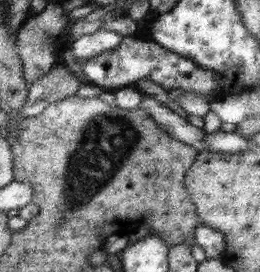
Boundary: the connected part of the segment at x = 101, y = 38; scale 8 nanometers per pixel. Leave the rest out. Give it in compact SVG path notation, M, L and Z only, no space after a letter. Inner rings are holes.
M97 29L90 33L84 34L71 42L71 54L75 57L87 60L93 55L114 49L119 45L122 36L111 32L111 30Z

